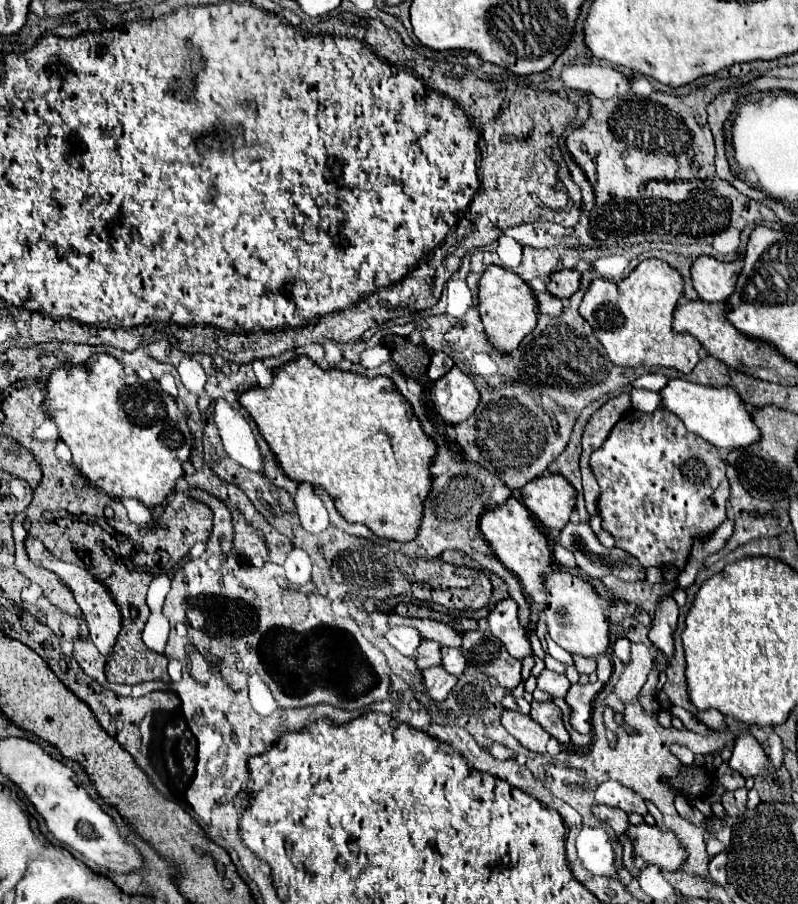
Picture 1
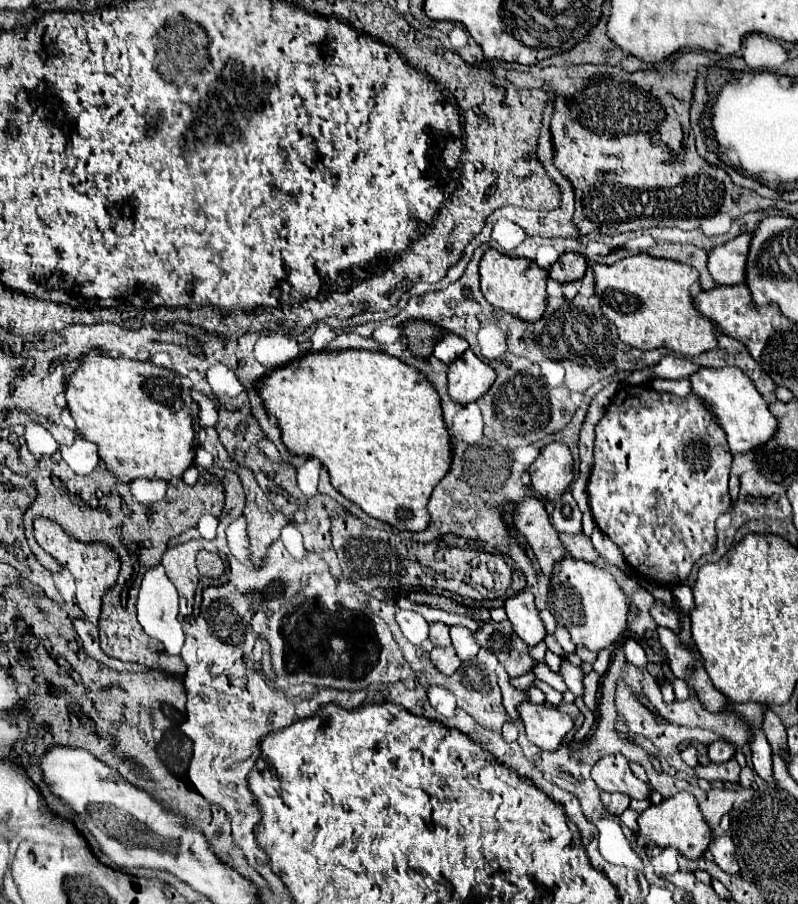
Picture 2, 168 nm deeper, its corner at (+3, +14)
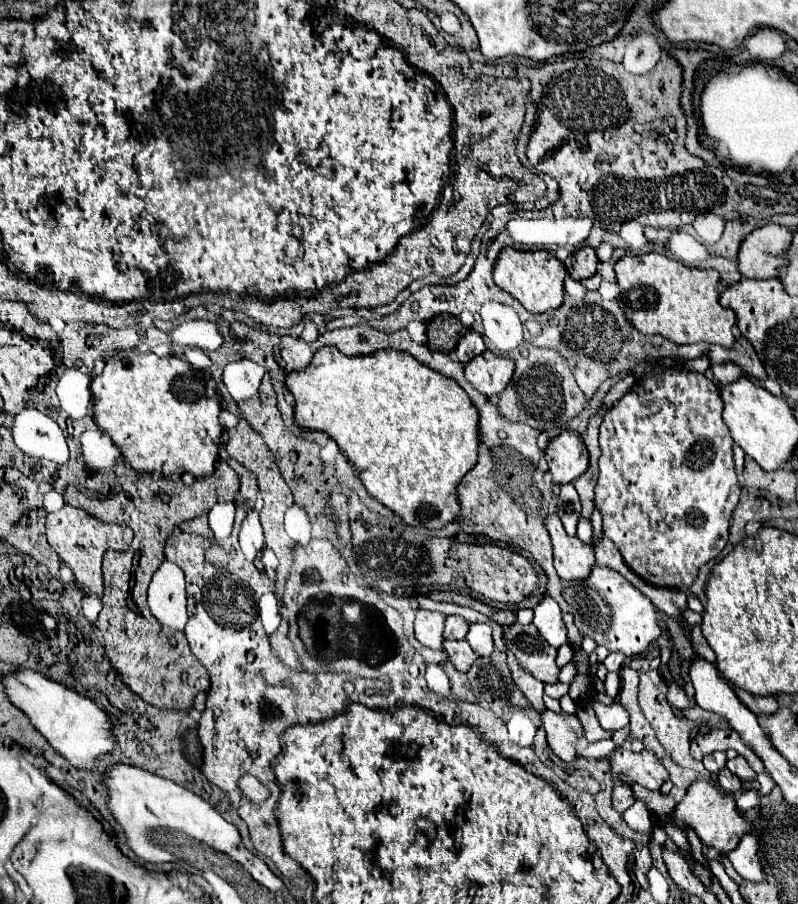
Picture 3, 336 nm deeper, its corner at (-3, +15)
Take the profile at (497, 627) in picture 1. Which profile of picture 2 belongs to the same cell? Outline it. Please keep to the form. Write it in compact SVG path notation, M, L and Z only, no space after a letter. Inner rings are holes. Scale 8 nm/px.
M521 590L515 596L507 598L503 604L507 612L507 620L513 626L513 632L529 646L539 644L545 638L545 628L537 616L537 608L533 606L533 594L529 590Z

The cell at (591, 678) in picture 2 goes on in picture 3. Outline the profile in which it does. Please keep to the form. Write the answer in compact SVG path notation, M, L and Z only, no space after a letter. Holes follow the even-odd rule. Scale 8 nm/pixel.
M607 673L607 679L605 679L605 689L607 689L607 695L609 697L617 697L619 695L619 685L621 685L621 681L619 681L619 673Z

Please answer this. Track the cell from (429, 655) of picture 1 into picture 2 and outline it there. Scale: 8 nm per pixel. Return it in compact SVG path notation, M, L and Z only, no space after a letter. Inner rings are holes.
M435 622L429 626L429 642L433 646L449 646L449 628L441 622Z

